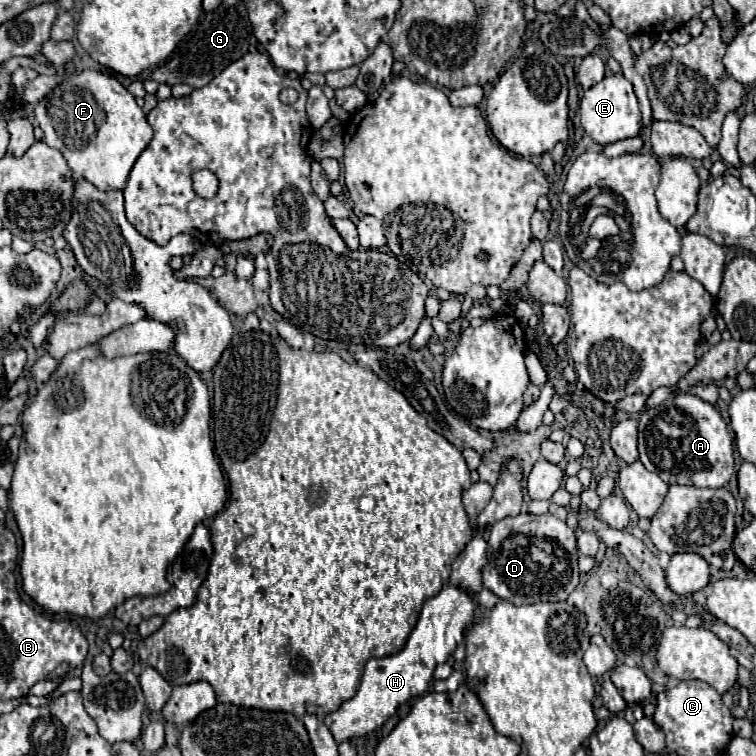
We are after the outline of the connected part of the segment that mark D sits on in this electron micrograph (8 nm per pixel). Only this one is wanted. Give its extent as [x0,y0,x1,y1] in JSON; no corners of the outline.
[483,513,579,605]

